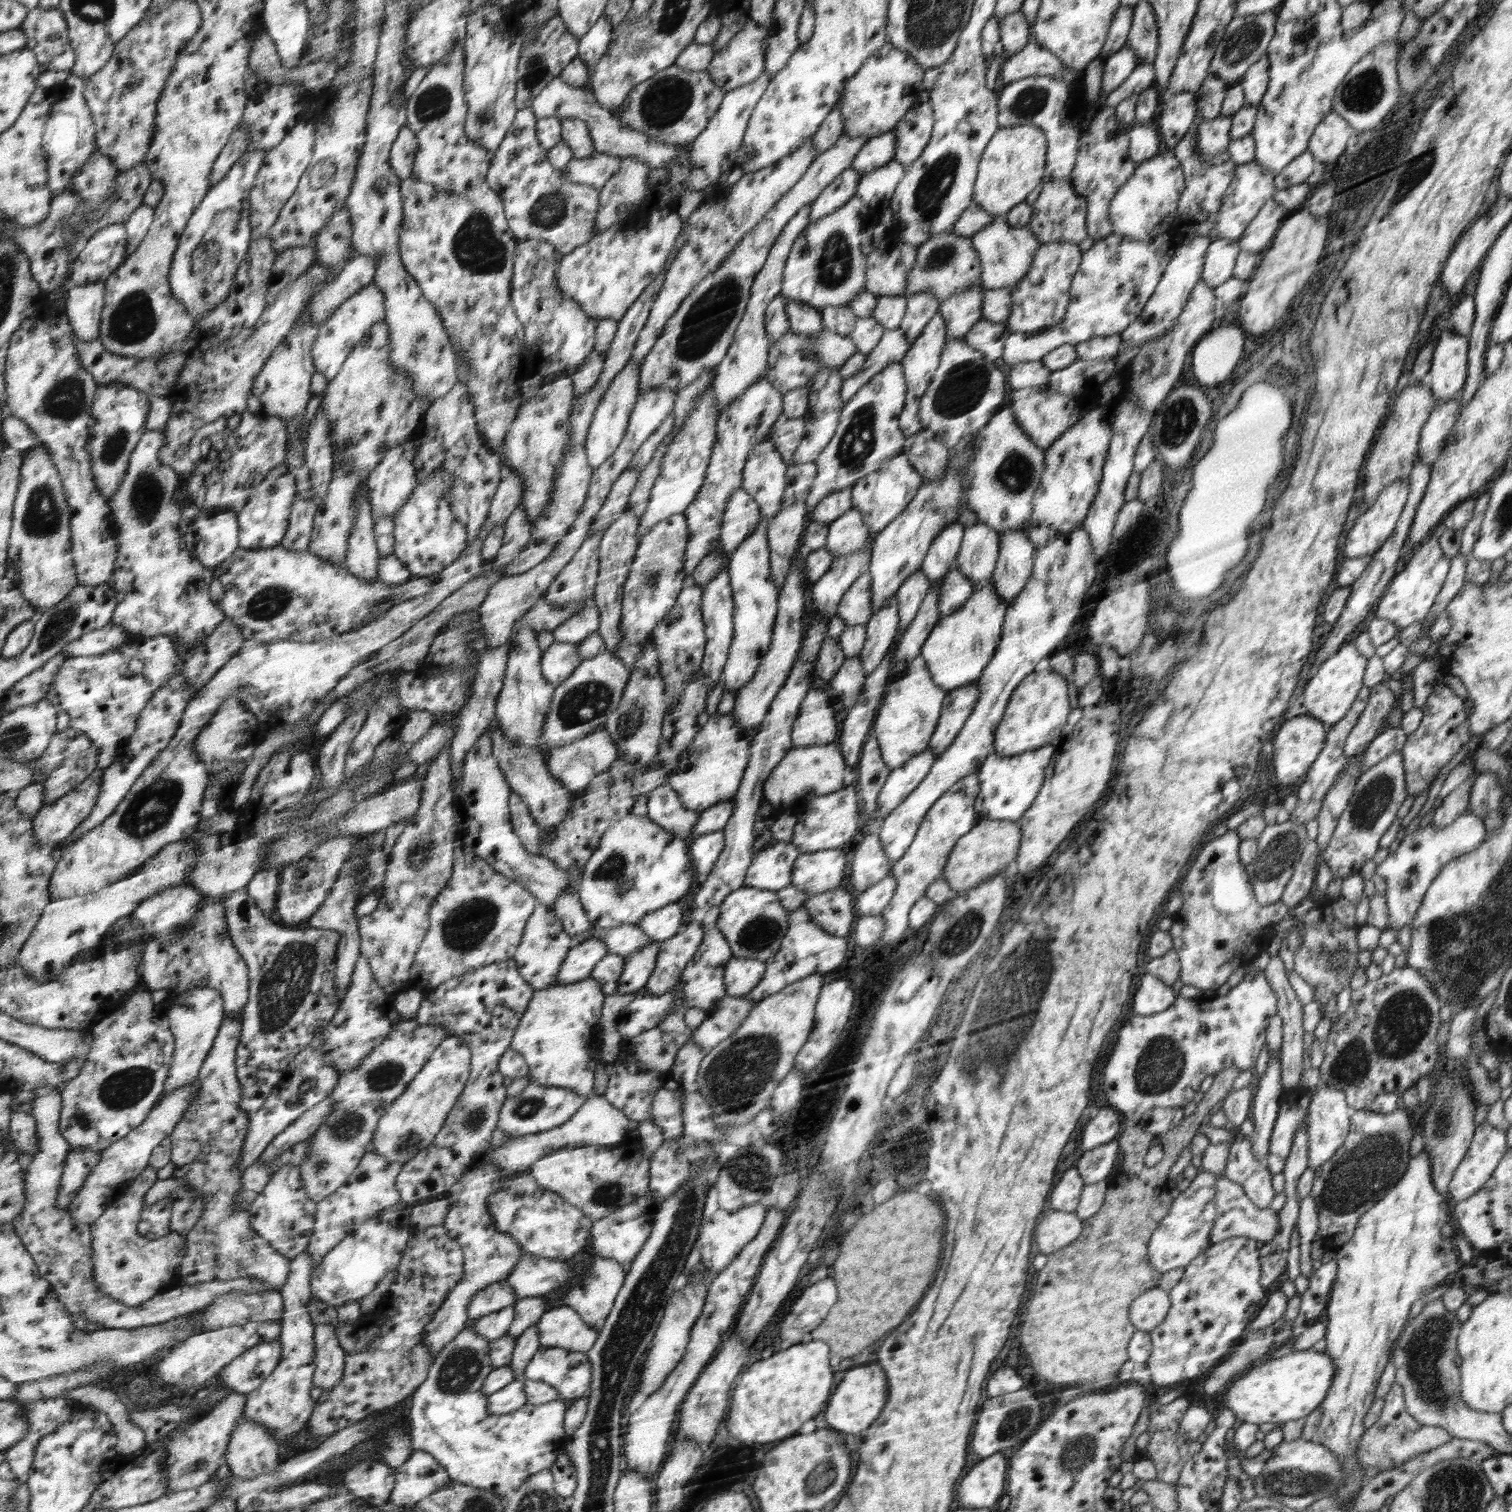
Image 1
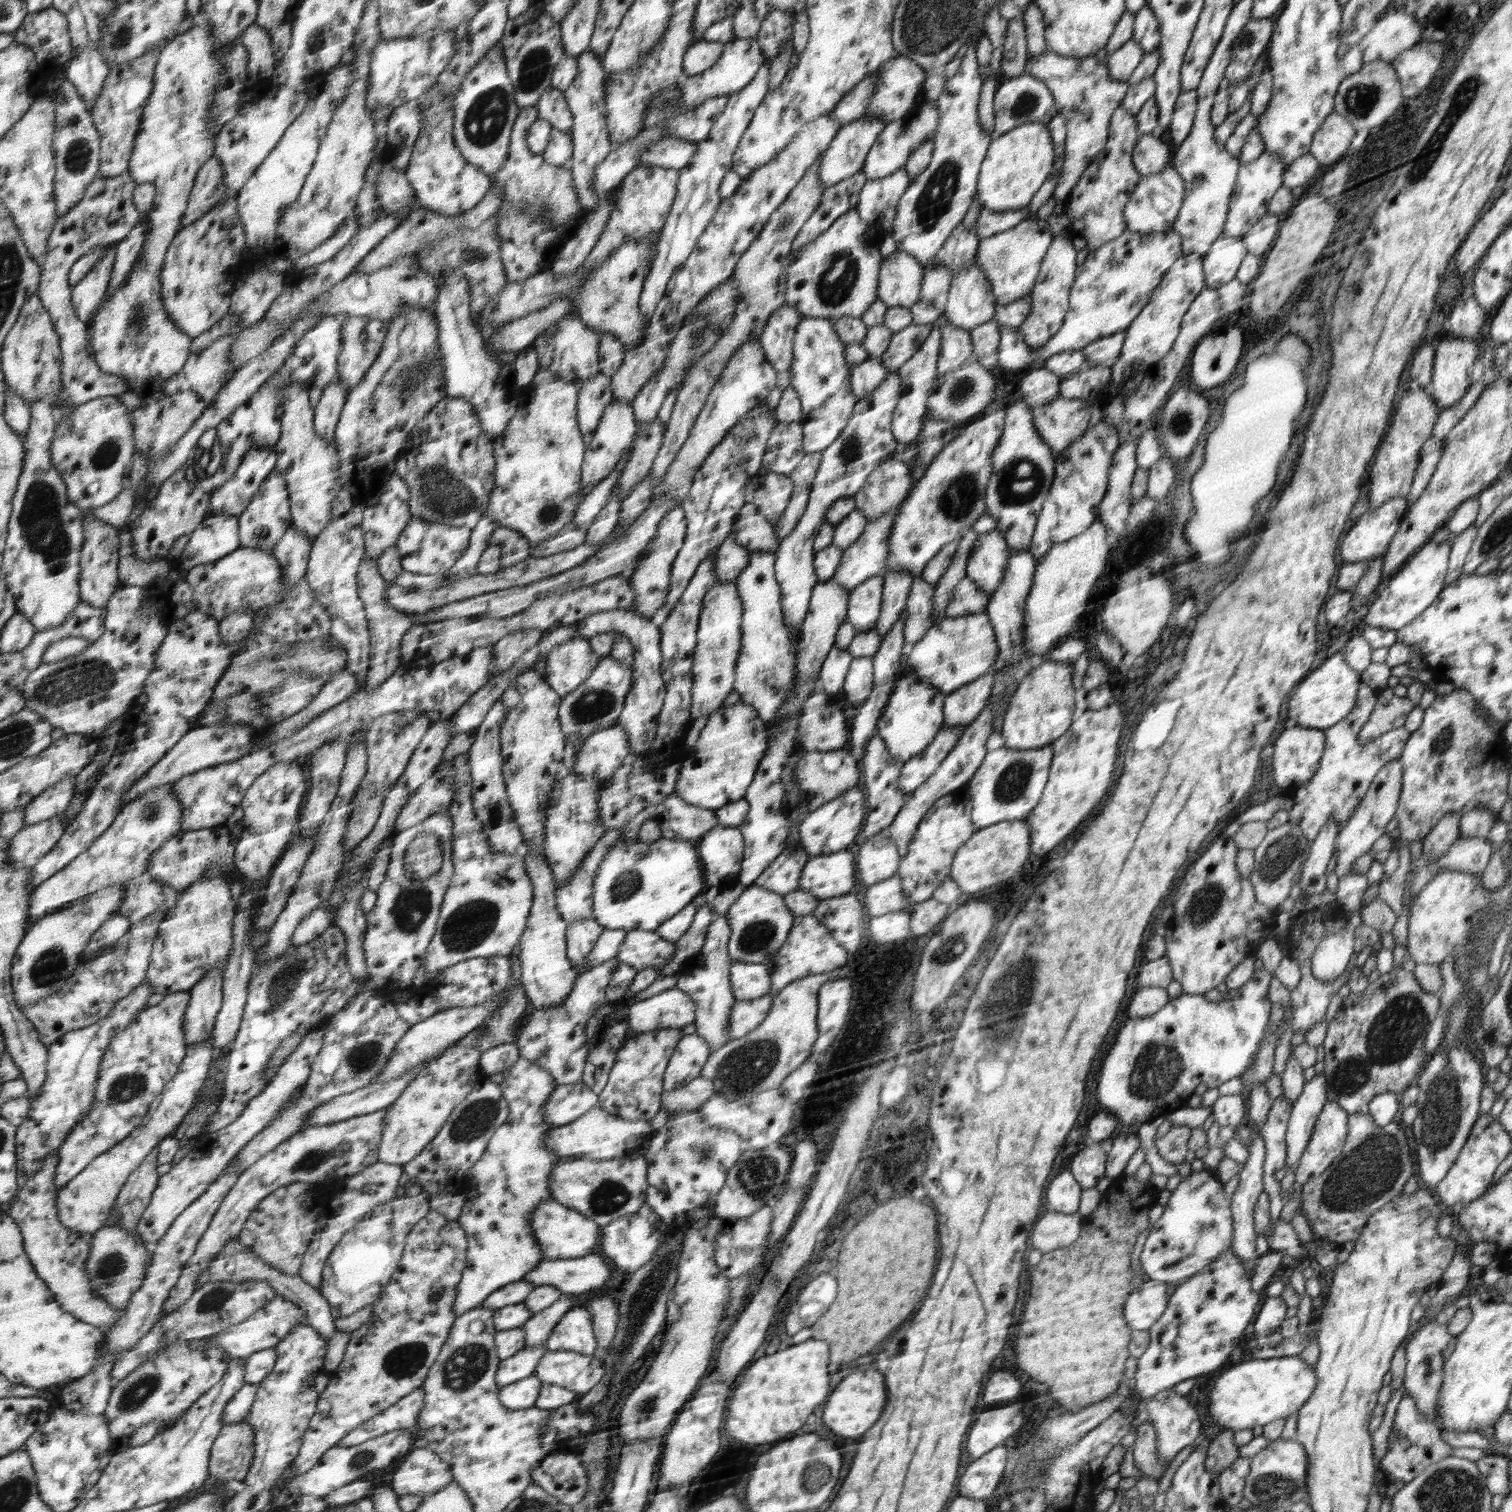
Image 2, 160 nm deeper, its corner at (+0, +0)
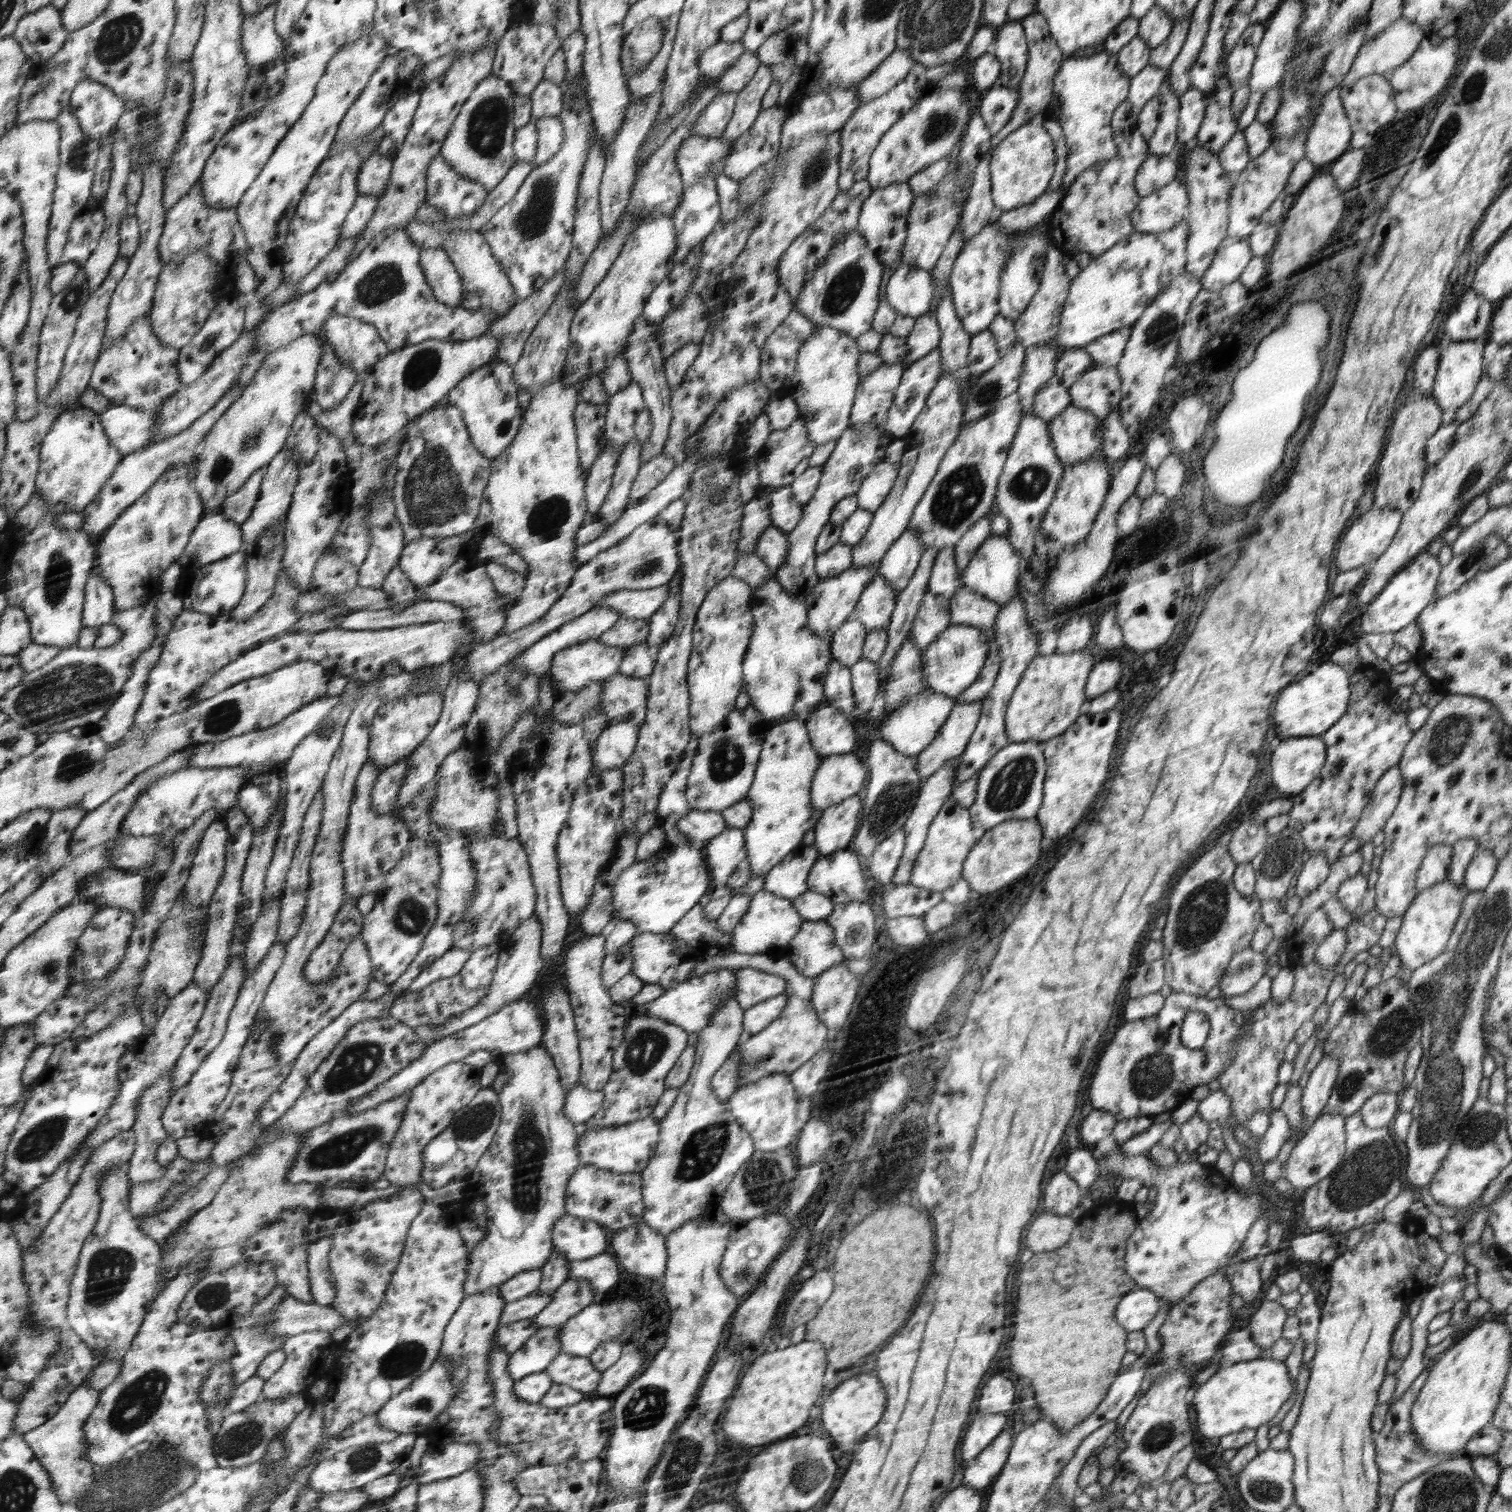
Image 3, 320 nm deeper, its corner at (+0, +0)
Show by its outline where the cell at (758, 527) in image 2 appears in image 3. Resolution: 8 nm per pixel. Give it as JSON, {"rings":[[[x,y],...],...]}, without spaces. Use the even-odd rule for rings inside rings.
{"rings":[[[778,527],[763,530],[756,543],[754,553],[769,569],[777,571],[787,556],[788,533]]]}

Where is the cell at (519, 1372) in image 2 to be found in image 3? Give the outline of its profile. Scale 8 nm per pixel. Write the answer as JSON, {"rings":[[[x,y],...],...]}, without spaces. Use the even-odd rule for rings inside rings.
{"rings":[[[542,1327],[532,1334],[522,1349],[510,1355],[508,1372],[520,1380],[533,1372],[542,1372],[561,1353],[561,1327]]]}

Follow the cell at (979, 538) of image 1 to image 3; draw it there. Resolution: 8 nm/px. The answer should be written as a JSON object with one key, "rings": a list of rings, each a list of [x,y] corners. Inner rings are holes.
{"rings":[[[1005,534],[988,537],[974,553],[971,562],[961,574],[961,582],[964,587],[971,588],[976,593],[983,595],[1001,607],[1008,604],[1017,594],[1019,573],[1022,571],[1023,561],[1018,551],[1010,543]]]}

